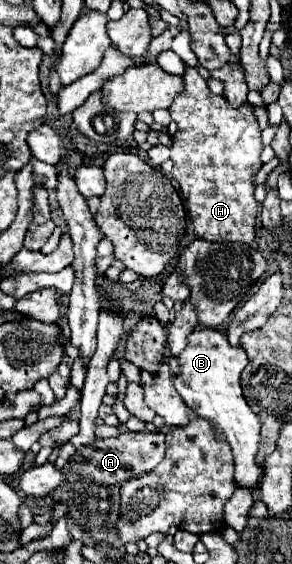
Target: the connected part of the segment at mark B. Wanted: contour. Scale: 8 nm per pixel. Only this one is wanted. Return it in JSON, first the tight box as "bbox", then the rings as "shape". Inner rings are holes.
{"bbox":[175,329,263,489],"shape":[[[195,329],[187,337],[187,347],[181,351],[179,363],[181,373],[175,379],[175,389],[187,403],[187,407],[193,409],[195,415],[213,423],[213,427],[229,443],[235,459],[235,485],[245,489],[259,487],[263,479],[263,467],[255,457],[259,451],[261,423],[259,417],[247,405],[239,385],[239,375],[247,365],[245,351],[241,347],[231,347],[227,335],[223,335],[221,331]]]}

